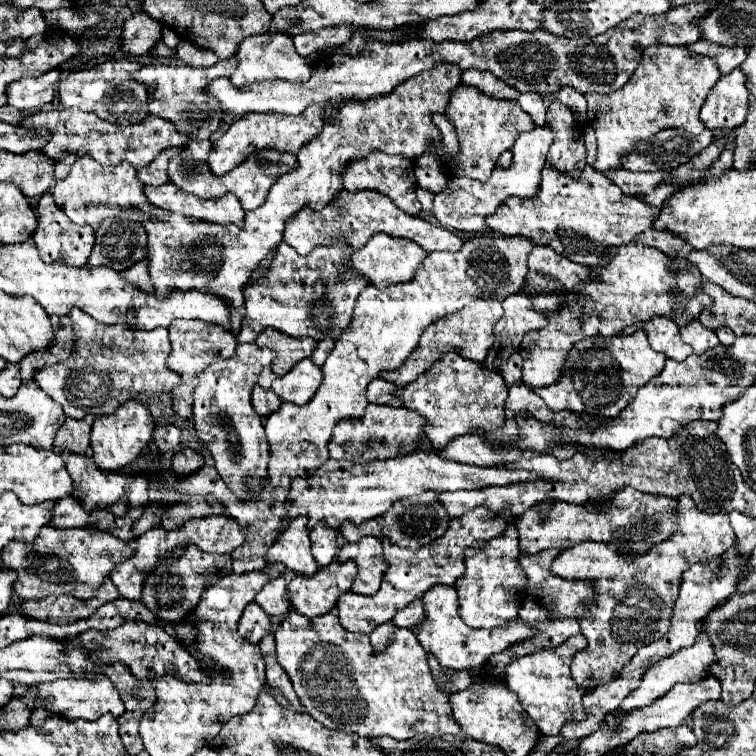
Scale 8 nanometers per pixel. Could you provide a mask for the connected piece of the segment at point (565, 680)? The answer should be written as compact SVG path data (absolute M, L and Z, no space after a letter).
M577 634L577 636L571 636L563 646L557 646L551 650L537 650L535 654L517 658L507 666L507 686L519 696L523 710L543 734L559 734L563 724L571 720L581 722L587 718L583 708L583 696L591 692L593 688L575 684L571 676L571 660L585 646L587 646L585 636Z

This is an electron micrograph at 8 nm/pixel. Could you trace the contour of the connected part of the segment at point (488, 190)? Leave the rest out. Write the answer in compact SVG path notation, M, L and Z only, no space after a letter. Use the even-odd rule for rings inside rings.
M547 126L533 128L531 132L521 132L519 138L515 140L513 150L511 150L513 152L511 166L509 168L495 168L493 176L485 184L481 184L479 180L471 180L471 178L459 178L459 176L449 178L445 190L439 192L433 200L435 218L443 226L465 232L465 234L491 234L493 230L487 226L485 218L495 214L497 208L501 208L507 202L507 198L515 196L515 198L527 200L539 192L541 170L545 166L545 156L549 152L551 140L553 140L553 132Z

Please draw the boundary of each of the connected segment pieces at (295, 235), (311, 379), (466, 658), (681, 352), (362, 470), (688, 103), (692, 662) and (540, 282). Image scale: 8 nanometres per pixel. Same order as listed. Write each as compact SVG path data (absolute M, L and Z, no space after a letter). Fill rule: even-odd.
M363 190L363 192L357 192L357 194L343 192L339 198L329 202L319 212L313 212L313 210L305 208L305 210L293 214L287 220L285 242L305 256L319 244L335 244L335 242L345 242L353 250L359 250L377 232L383 232L383 234L395 236L395 238L413 240L427 254L433 252L433 250L449 250L449 252L457 250L459 252L459 248L463 246L463 238L457 236L455 232L451 232L443 226L435 226L435 224L431 224L423 218L407 216L387 196L381 196L379 192L369 192L369 190Z
M307 358L307 360L301 360L299 364L295 364L295 368L289 374L275 378L271 388L281 400L303 406L313 398L321 380L323 380L321 368L315 366L313 360Z
M437 584L425 596L427 596L427 620L421 626L417 626L417 640L421 642L425 652L431 652L445 668L451 670L481 668L491 654L503 652L505 648L511 648L513 644L519 644L535 636L535 630L527 626L521 618L515 618L515 624L507 624L503 628L493 630L475 630L467 626L459 616L459 598L453 586Z
M655 316L649 322L637 322L625 330L621 330L617 336L627 336L627 334L637 332L637 330L643 330L649 336L649 344L655 352L661 352L671 360L683 362L683 360L687 360L687 356L693 354L691 346L681 340L679 326L673 320Z
M417 450L407 456L397 456L397 458L389 458L381 462L369 462L365 466L331 458L327 464L323 464L315 472L315 476L295 478L291 482L289 498L293 502L287 502L285 508L289 512L289 518L287 518L289 522L301 514L307 514L309 528L313 528L321 520L331 528L339 528L345 520L359 524L359 522L377 518L383 512L387 512L393 502L423 494L427 490L433 490L433 492L479 490L487 486L507 486L507 484L527 482L527 480L537 480L537 478L539 476L525 470L479 468L471 464L461 464L461 462L437 456L433 450Z
M649 46L629 78L629 82L611 94L585 94L589 104L589 126L597 136L599 172L609 172L621 166L621 156L631 152L639 140L649 140L663 128L679 128L701 134L705 130L699 120L699 108L707 92L719 82L719 66L709 56L689 52L685 46Z
M701 630L699 636L697 636L697 642L695 642L691 648L681 650L681 652L677 652L677 654L673 654L673 656L669 656L669 658L663 658L663 660L659 660L657 664L653 664L653 666L647 670L647 674L643 676L641 686L639 686L635 692L631 692L631 694L623 700L619 712L629 712L629 710L635 710L635 708L645 708L647 704L653 704L655 698L667 694L667 692L669 692L675 684L679 684L679 682L703 680L703 676L709 676L709 674L711 674L711 672L709 672L711 664L715 664L715 652L713 652L713 648L711 648L711 640L707 640L707 632Z
M533 246L529 256L529 274L525 278L527 286L539 290L555 290L559 286L565 286L567 290L577 292L581 284L591 280L597 280L597 272L591 266L571 262L547 246ZM539 272L551 276L553 280L541 276Z

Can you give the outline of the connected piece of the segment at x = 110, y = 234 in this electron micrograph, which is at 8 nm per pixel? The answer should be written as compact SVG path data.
M105 220L95 234L95 240L95 248L87 260L89 268L107 266L123 272L147 256L147 234L141 224L135 224L131 220Z

